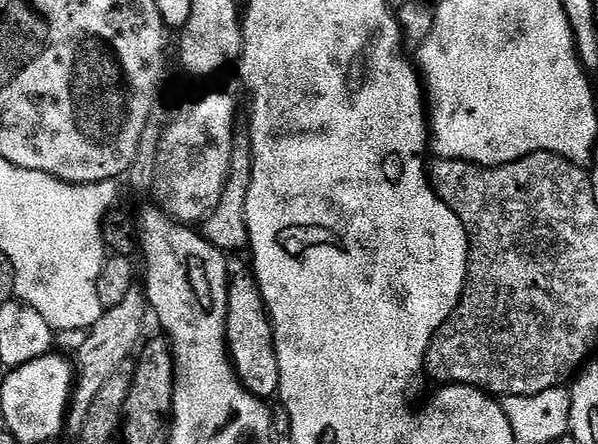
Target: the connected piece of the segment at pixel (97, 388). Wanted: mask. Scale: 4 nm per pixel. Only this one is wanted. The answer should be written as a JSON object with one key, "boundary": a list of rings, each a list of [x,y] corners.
{"boundary":[[[134,286],[118,304],[107,307],[102,316],[87,330],[85,343],[74,353],[74,385],[70,400],[77,413],[83,413],[93,403],[107,387],[108,378],[133,352],[142,332],[144,316],[147,314],[143,289]]]}

